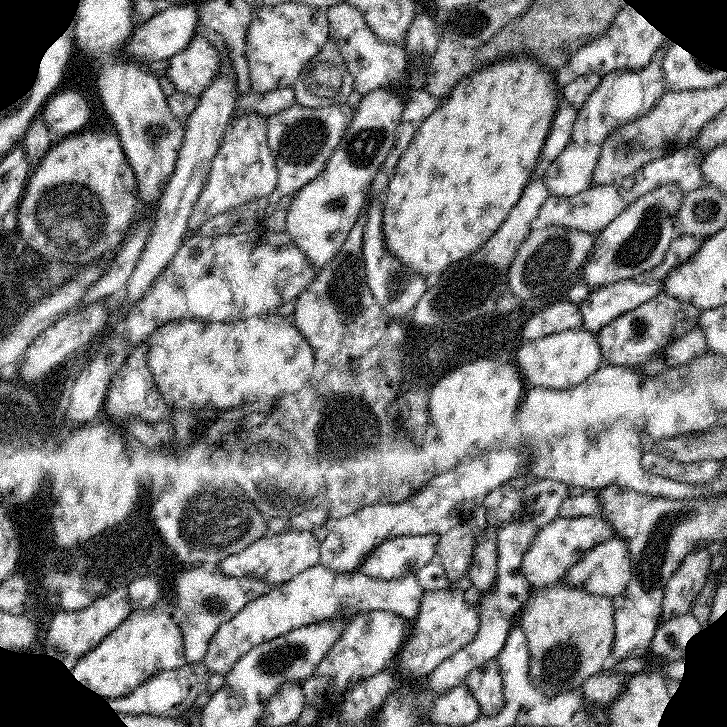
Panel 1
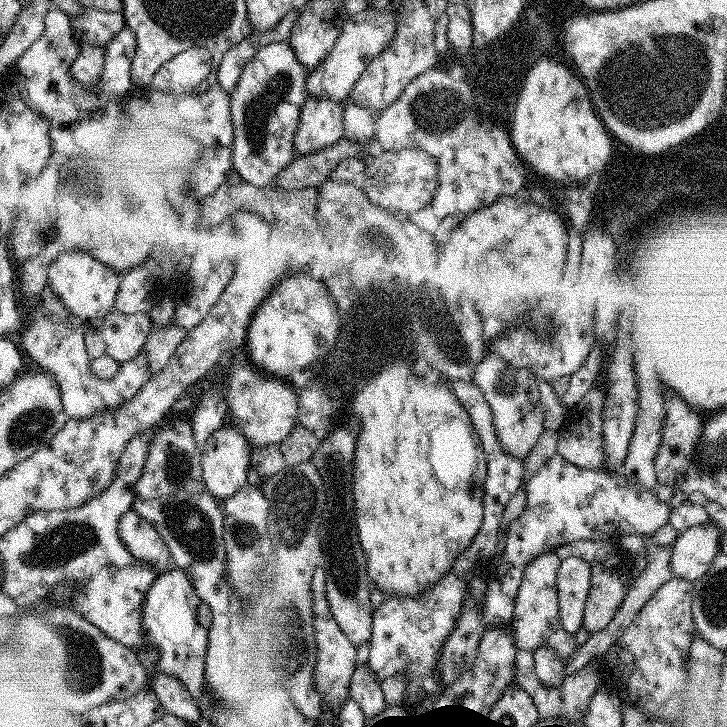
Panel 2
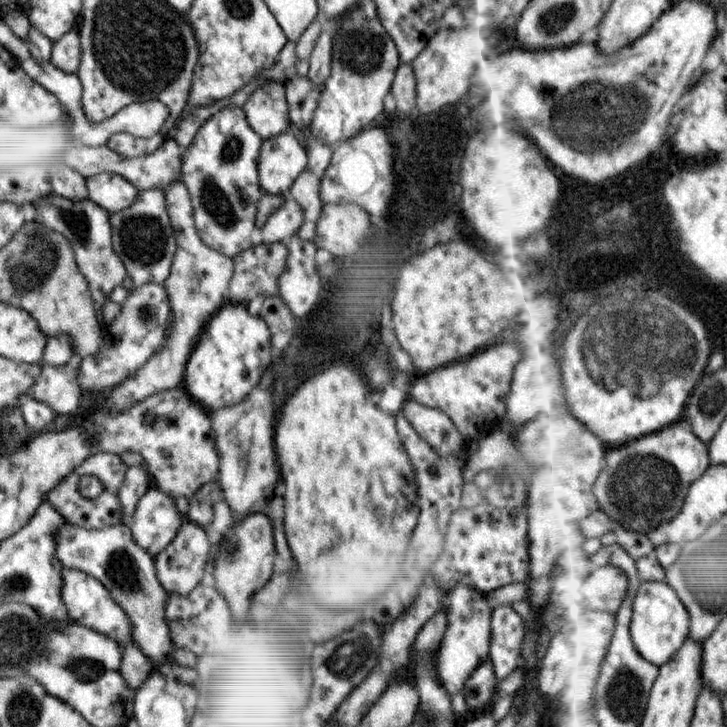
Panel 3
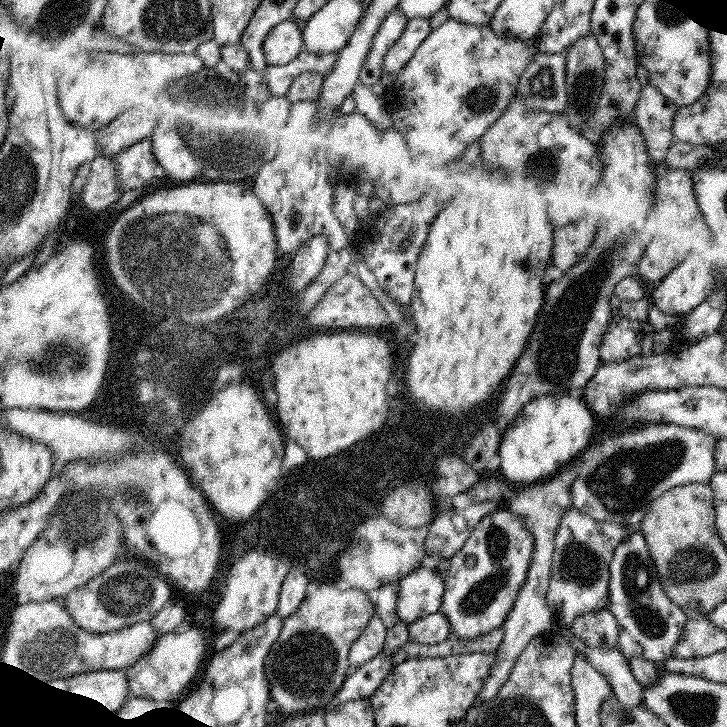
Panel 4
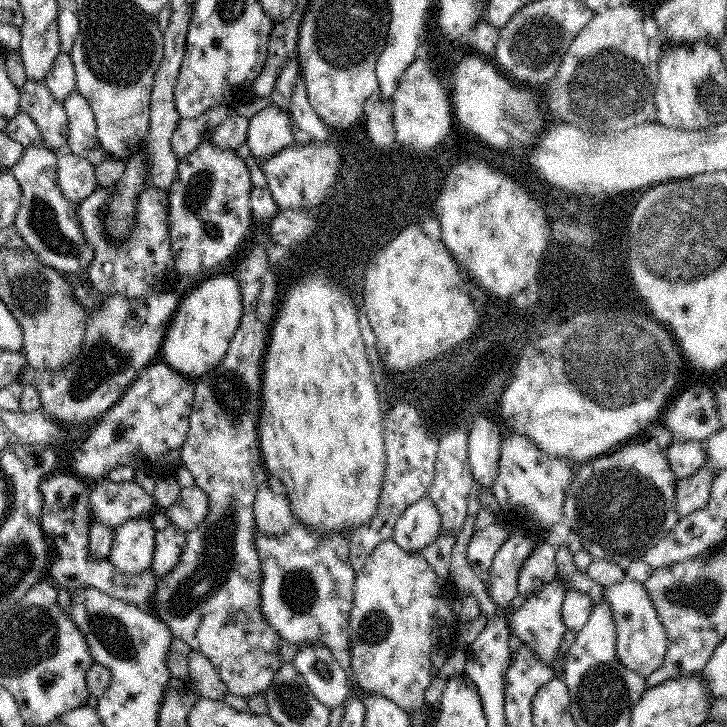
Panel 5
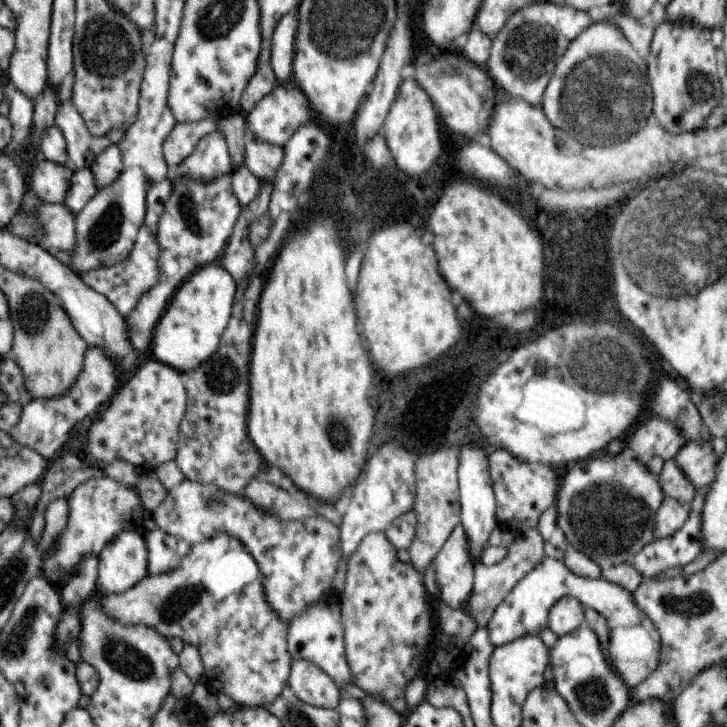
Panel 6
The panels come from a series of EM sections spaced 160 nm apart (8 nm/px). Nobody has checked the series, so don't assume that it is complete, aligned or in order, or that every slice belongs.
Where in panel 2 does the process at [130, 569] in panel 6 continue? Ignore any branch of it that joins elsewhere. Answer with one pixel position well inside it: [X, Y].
[226, 456]

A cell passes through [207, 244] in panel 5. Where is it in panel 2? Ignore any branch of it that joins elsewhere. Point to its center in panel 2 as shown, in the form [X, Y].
[266, 106]

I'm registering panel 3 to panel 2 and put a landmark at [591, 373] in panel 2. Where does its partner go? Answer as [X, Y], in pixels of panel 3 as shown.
[533, 418]

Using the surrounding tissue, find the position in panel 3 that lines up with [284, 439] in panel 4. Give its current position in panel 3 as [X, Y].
[458, 245]

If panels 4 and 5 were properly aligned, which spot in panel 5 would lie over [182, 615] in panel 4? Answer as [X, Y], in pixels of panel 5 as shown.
[485, 36]

